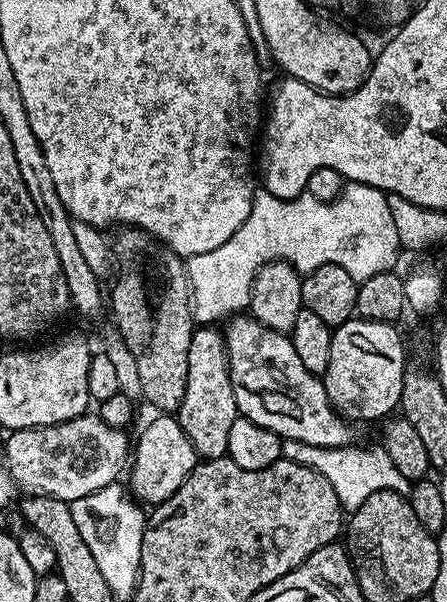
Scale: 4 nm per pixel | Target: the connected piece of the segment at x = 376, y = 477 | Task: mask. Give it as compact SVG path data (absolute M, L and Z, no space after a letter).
M292 438L283 439L283 457L293 460L297 464L305 464L305 468L313 468L333 484L333 492L337 492L337 500L342 504L344 511L354 512L373 496L373 492L381 492L385 489L383 482L383 466L385 470L385 455L382 445L338 446L337 448L325 448L298 442Z

